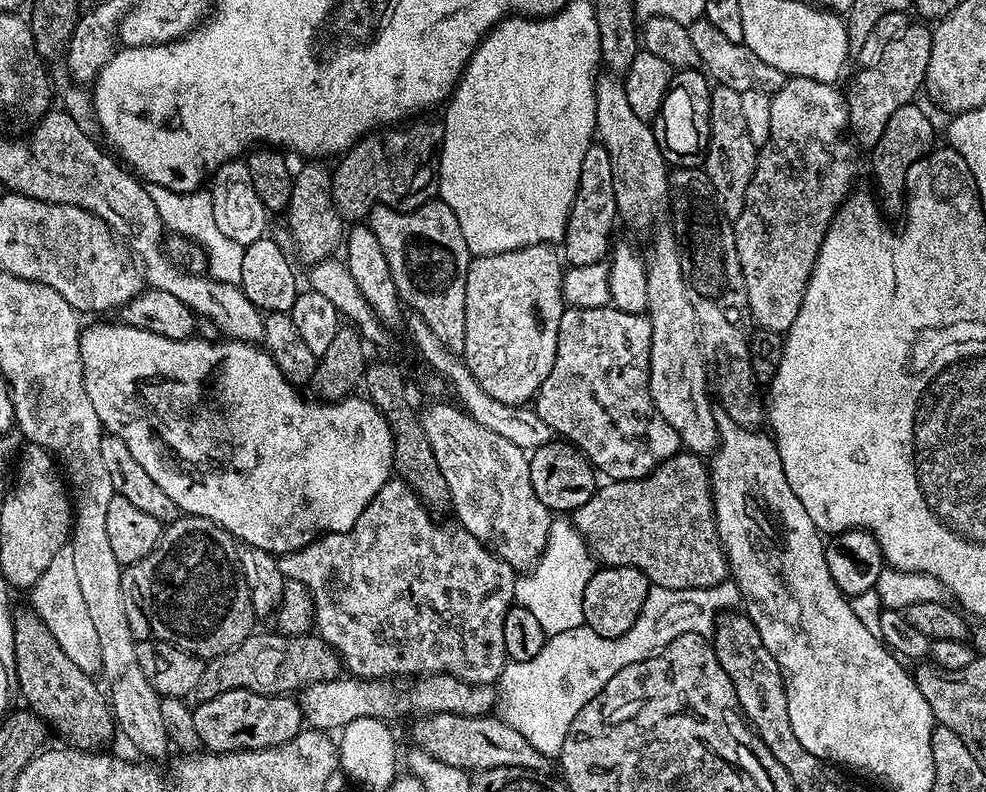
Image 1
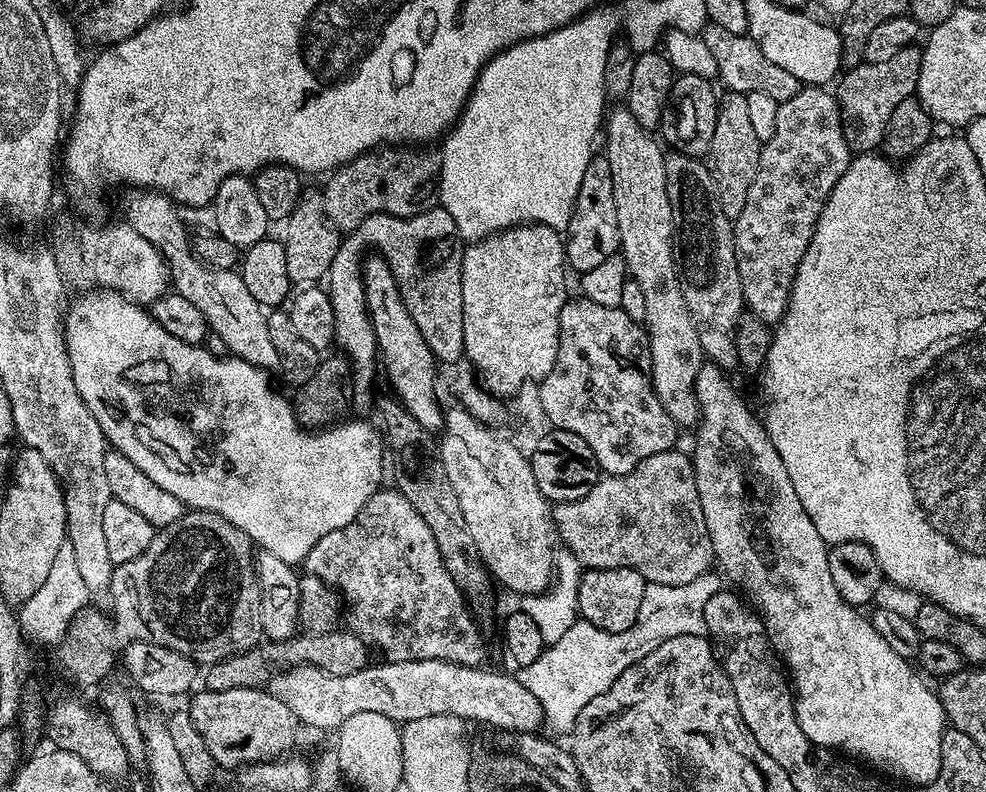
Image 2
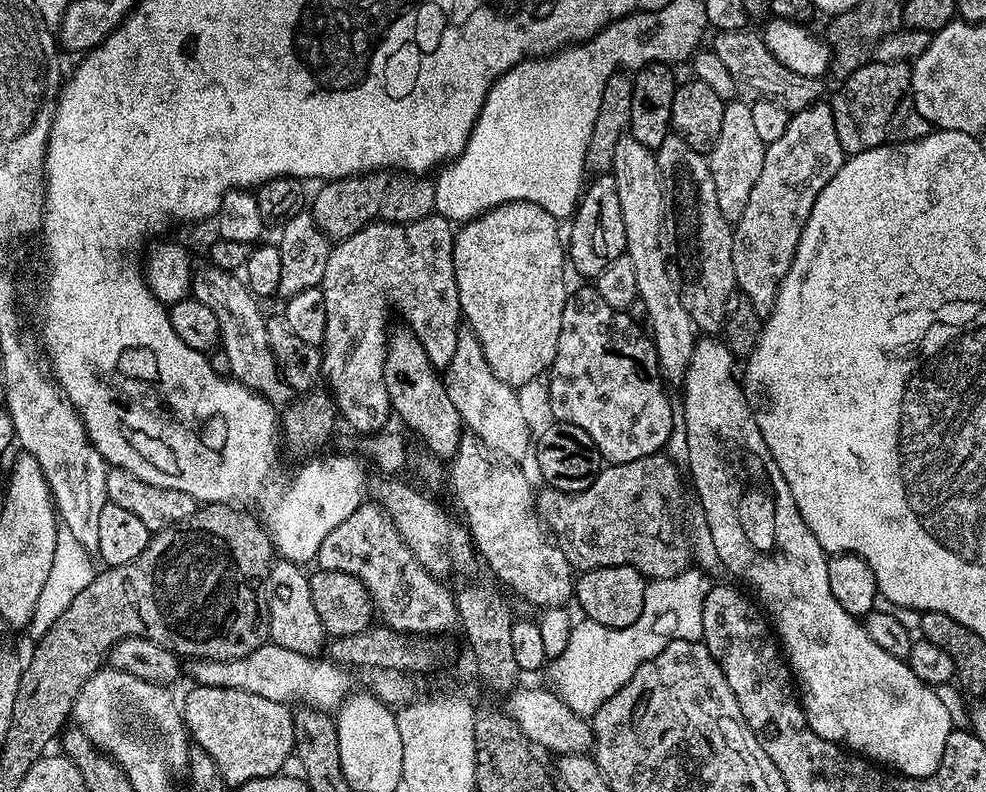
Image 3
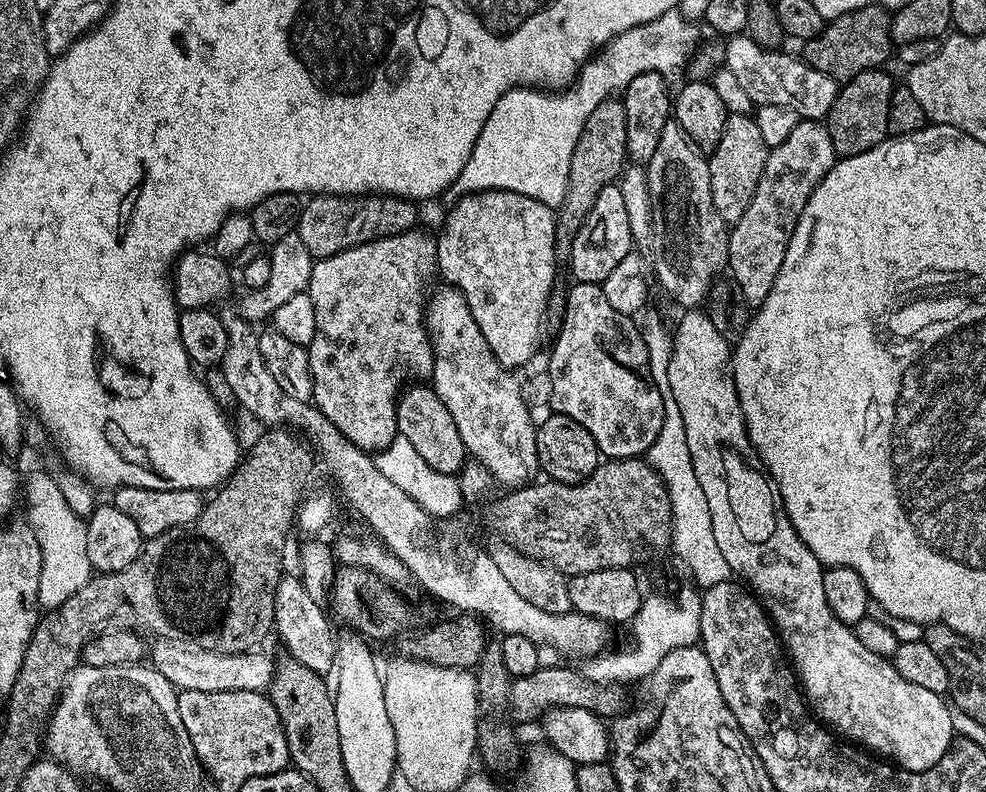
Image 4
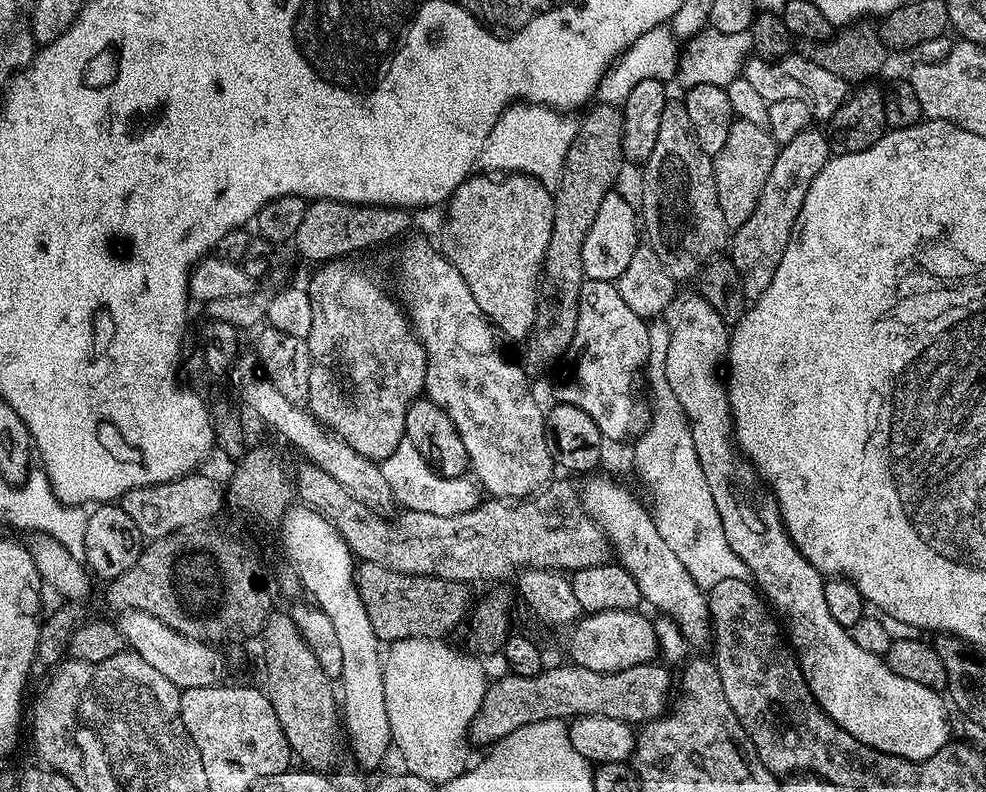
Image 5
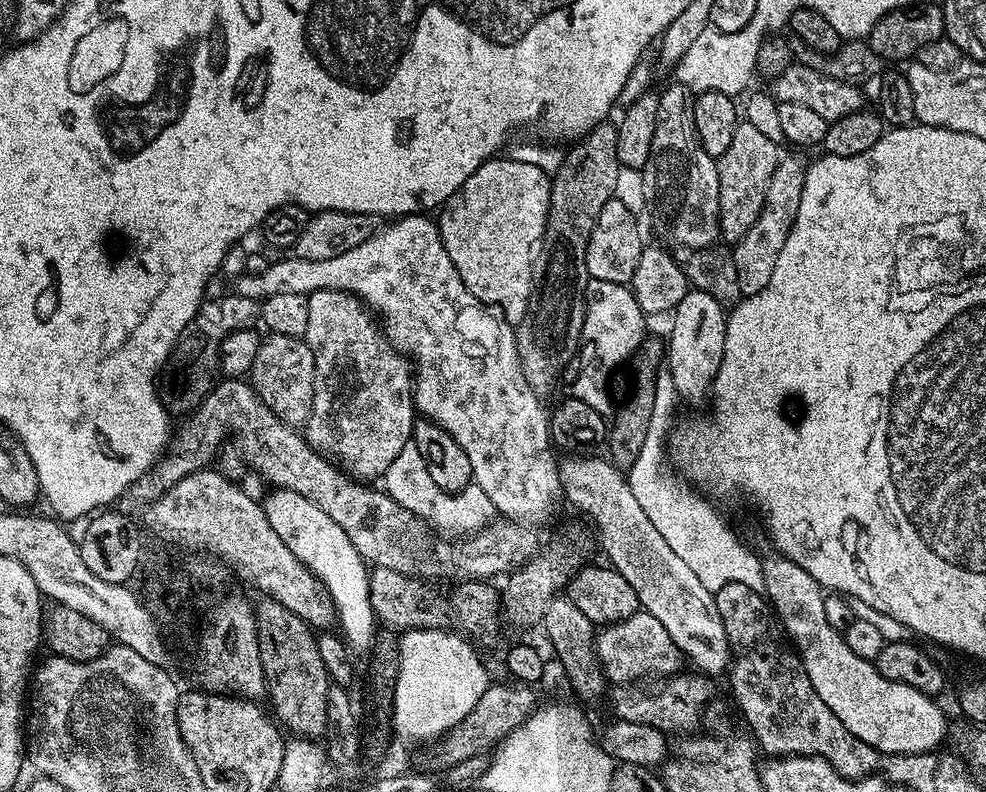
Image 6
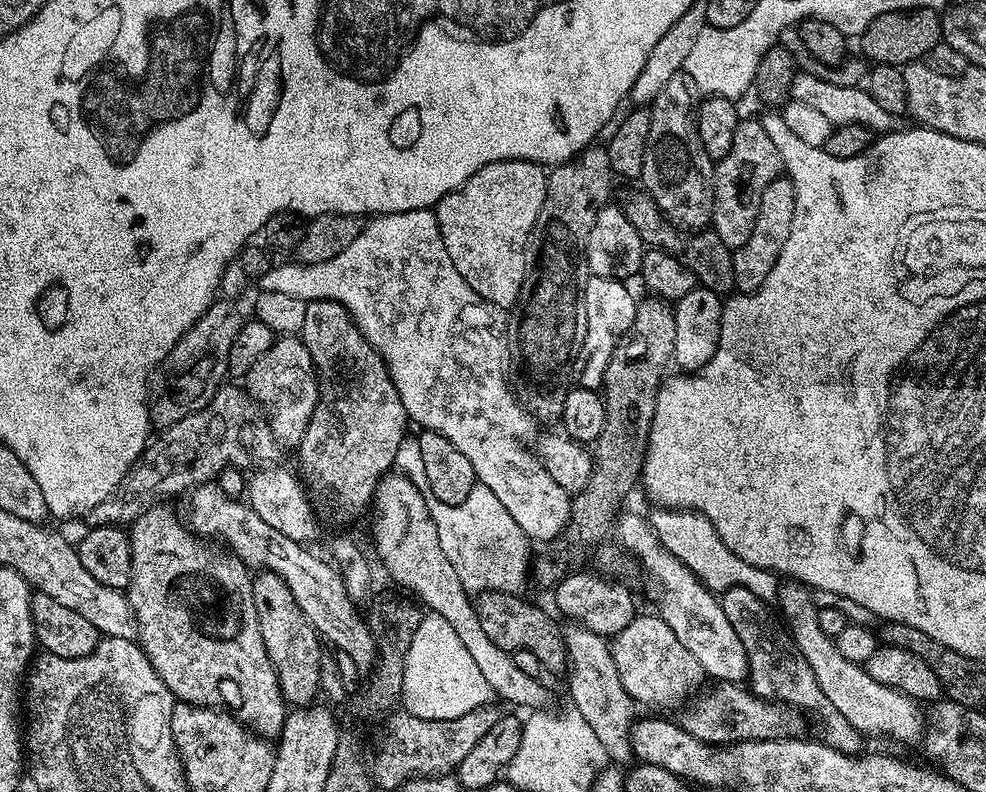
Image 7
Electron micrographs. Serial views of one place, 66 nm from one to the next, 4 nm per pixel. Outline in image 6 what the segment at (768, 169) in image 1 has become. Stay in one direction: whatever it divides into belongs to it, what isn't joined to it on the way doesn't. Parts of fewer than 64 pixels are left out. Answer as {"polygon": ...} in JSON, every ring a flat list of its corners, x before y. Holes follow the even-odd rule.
{"polygon":[[785,155,778,162,774,174,770,174,762,210,754,226,750,226,750,230,746,230,744,237,731,249,734,270,738,270,738,290,741,297,758,294,758,290,762,290,774,274,778,254,782,254,782,246,786,246,786,238,790,238,794,218,798,218,798,202,802,202,805,167,805,161,800,161,796,156]]}

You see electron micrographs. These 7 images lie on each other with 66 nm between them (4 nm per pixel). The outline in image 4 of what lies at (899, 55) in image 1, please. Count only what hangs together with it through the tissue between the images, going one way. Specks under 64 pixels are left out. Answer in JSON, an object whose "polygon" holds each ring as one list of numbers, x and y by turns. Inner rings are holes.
{"polygon":[[883,67,866,70,852,81,839,85,834,106,830,106,826,117,830,142,834,142,837,157,866,154,866,150,889,139,888,115,894,81,891,74,886,71]]}

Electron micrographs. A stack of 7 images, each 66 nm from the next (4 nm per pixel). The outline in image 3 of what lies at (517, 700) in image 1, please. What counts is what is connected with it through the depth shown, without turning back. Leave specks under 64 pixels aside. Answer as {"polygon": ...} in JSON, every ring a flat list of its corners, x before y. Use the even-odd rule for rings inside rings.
{"polygon":[[692,566,674,578,645,583,642,614,630,626,607,628,587,618,581,619,581,624,573,623,566,648,547,665,547,683,568,709,578,716,591,717,606,698,630,682,638,666,657,656,671,640,703,641,702,606,712,585,709,573]]}

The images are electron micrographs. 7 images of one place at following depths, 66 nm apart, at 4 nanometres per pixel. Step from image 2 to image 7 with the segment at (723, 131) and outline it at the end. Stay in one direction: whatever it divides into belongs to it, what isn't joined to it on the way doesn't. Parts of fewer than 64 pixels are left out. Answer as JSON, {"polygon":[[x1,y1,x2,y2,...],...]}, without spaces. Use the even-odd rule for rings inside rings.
{"polygon":[[741,119,738,130,734,130,734,143,721,160,715,161,714,175,714,210,712,211,711,231,726,242,730,249,738,249,750,238,750,230,754,230,754,218,758,214,758,202,762,198,762,190,770,186,782,175,782,165,778,146,770,142,770,134,762,130,759,119]]}

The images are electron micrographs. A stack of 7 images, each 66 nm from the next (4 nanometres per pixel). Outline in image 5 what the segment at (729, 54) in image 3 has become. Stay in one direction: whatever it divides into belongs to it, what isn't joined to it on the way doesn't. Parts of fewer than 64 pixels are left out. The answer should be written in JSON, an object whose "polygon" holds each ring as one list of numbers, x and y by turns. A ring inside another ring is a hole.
{"polygon":[[789,54,776,59,753,55,742,64,742,78,750,82,755,93,760,94,769,104,774,102,802,102,810,110,813,121,827,122,832,119,834,110,850,95,849,81,816,66,801,54]]}

